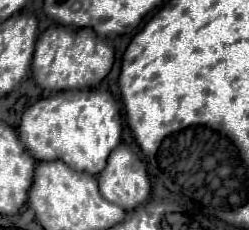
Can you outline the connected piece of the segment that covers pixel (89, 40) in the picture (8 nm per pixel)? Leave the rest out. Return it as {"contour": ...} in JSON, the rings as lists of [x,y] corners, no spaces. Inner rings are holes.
{"contour":[[[55,26],[47,28],[39,36],[31,62],[31,74],[41,88],[47,88],[51,92],[81,90],[99,84],[109,74],[111,66],[113,48],[105,38],[93,34],[93,30],[77,30],[75,26]]]}

